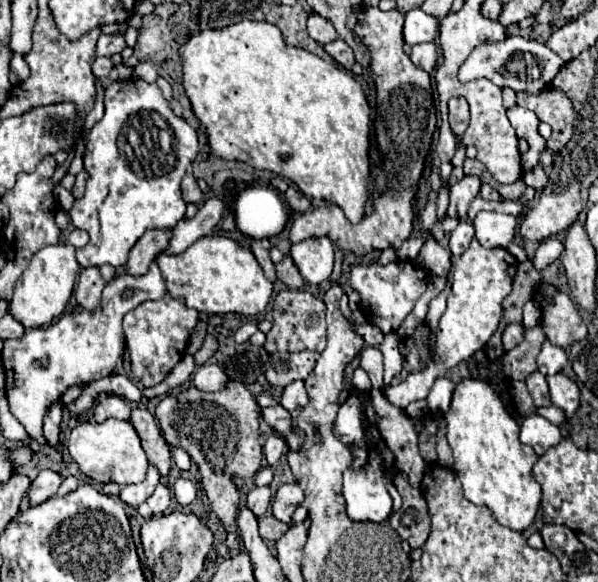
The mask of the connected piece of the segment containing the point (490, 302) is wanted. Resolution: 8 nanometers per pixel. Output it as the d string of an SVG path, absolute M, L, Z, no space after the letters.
M471 241L469 249L453 261L451 269L451 295L447 297L447 309L439 319L437 327L437 349L431 353L429 365L419 371L411 373L401 385L393 387L389 385L393 375L401 371L403 357L399 353L399 338L396 333L386 334L383 343L379 345L379 351L383 353L383 365L385 365L385 397L389 403L393 403L399 409L405 409L411 401L425 399L433 381L439 375L445 375L451 367L455 367L461 361L467 361L475 351L487 345L491 335L495 333L499 321L501 321L501 301L511 293L511 283L517 273L517 259L507 249L485 249L479 245L479 241Z

